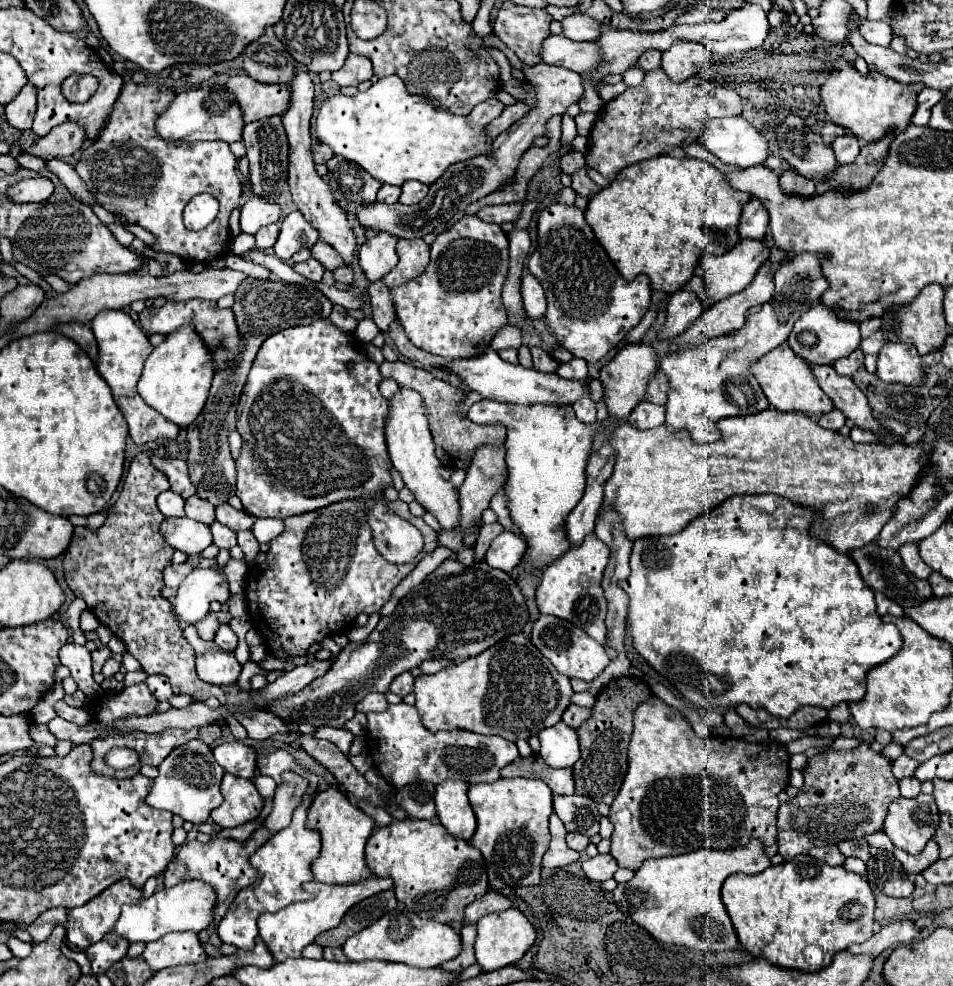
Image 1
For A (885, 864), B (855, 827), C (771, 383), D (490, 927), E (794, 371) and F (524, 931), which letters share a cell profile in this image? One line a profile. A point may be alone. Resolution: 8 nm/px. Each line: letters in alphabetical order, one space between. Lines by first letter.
A
B
C E
D F

